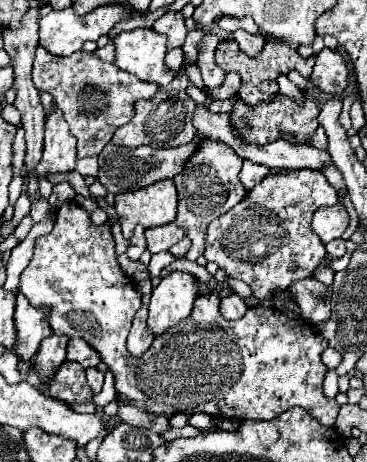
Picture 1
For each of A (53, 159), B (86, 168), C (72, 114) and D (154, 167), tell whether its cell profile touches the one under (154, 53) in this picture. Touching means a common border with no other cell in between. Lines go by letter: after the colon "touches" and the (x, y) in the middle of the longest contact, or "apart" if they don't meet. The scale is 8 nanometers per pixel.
A: apart
B: apart
C: touches (136, 76)
D: apart

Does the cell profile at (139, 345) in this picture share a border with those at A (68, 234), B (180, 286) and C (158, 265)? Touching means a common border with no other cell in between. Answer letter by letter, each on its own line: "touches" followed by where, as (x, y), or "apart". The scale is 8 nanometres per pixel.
A: touches (129, 333)
B: touches (147, 320)
C: apart

